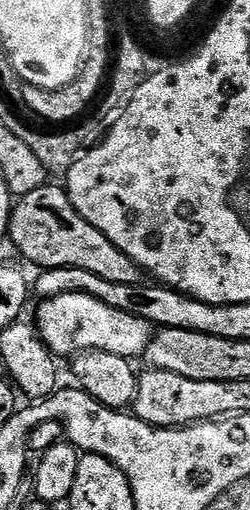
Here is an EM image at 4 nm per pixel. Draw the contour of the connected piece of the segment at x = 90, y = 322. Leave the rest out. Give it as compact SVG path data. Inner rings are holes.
M62 293L53 299L43 300L39 305L41 307L37 309L36 319L34 318L36 332L40 334L49 351L57 357L63 357L63 355L75 357L81 351L105 351L129 361L136 361L143 356L154 334L153 324L134 317L122 309L114 309L86 293Z

